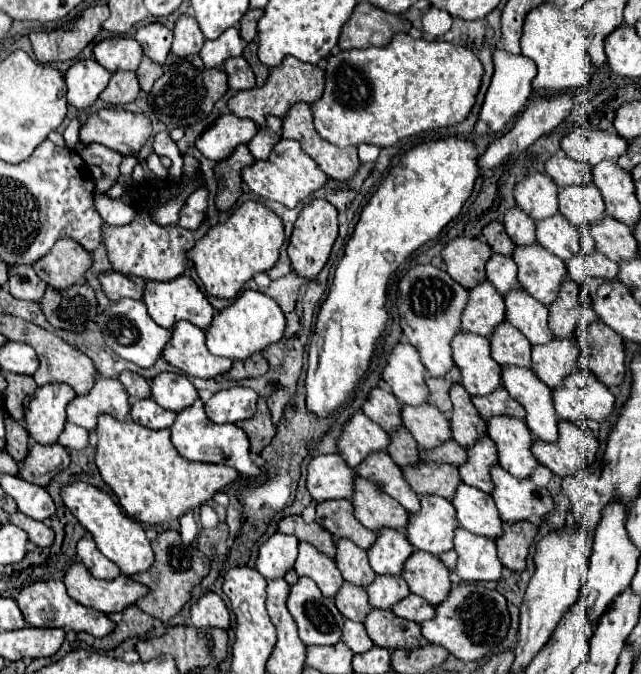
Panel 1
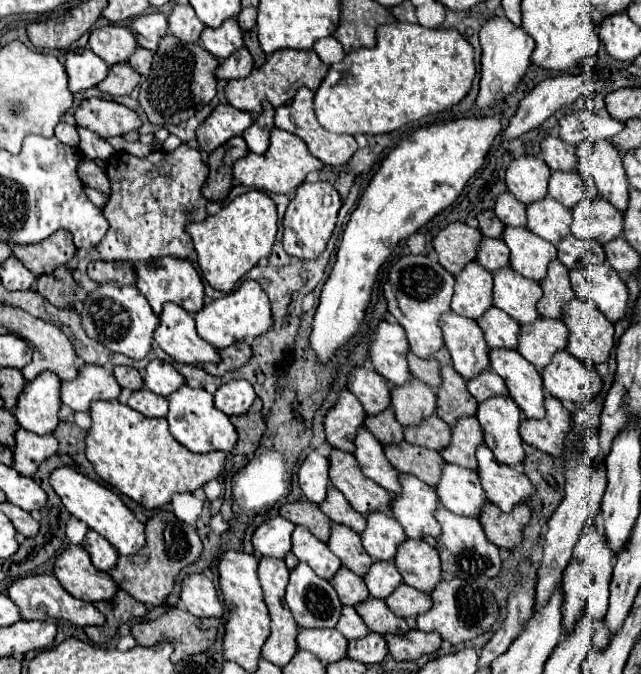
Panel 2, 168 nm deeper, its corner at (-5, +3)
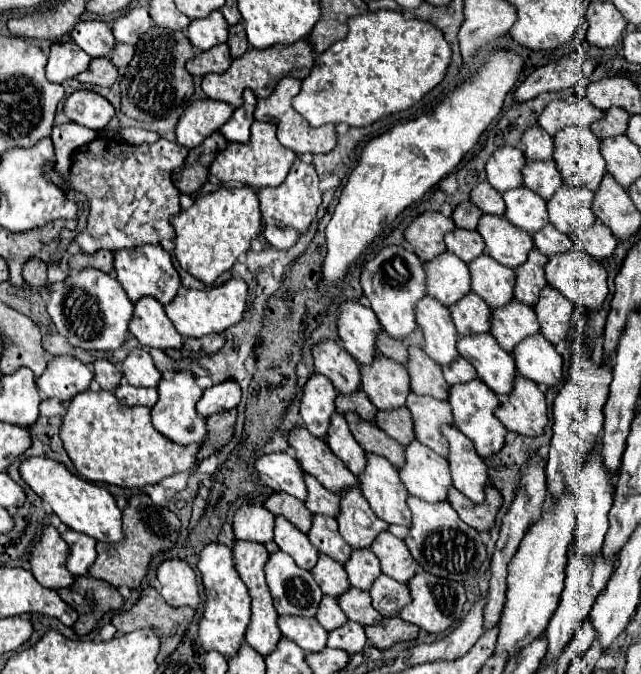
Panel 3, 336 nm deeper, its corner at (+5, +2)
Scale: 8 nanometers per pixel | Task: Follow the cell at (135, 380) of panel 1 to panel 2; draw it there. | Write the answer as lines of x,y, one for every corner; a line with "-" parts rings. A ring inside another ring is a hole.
114,367
114,377
122,387
126,387
130,391
138,391
144,387
144,383
142,383
144,379
134,367

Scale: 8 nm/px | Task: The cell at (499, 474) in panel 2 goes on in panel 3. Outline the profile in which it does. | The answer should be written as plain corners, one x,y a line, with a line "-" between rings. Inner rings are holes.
442,426
442,436
450,444
446,460
450,474
454,476
454,486
472,502
484,502
484,486
488,484
486,464
476,454
472,442
462,436
458,428

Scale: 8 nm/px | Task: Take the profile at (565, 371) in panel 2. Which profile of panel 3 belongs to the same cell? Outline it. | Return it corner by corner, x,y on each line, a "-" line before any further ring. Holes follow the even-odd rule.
542,334
524,338
512,350
512,356
516,370
544,388
556,386
562,380
562,356
554,350
554,344
542,338

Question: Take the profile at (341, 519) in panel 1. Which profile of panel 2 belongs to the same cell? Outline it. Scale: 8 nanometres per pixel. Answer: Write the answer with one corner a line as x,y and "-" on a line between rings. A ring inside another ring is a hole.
328,489
328,497
320,503
320,509
334,521
340,525
346,525
350,529
354,529
356,533
362,533
366,529
366,517
360,515
358,511
352,509
352,505
348,503
348,499
338,491
338,489

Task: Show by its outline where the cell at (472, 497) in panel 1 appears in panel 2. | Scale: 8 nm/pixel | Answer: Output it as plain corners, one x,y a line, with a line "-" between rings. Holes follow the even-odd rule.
444,463
436,493
440,497
440,503
460,517
478,519
482,507
488,503
478,473
452,463

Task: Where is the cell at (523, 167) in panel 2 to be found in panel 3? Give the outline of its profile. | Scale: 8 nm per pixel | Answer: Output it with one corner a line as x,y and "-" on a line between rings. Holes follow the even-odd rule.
500,146
486,162
486,180
498,192
522,186
522,164
526,164
522,150
514,146

